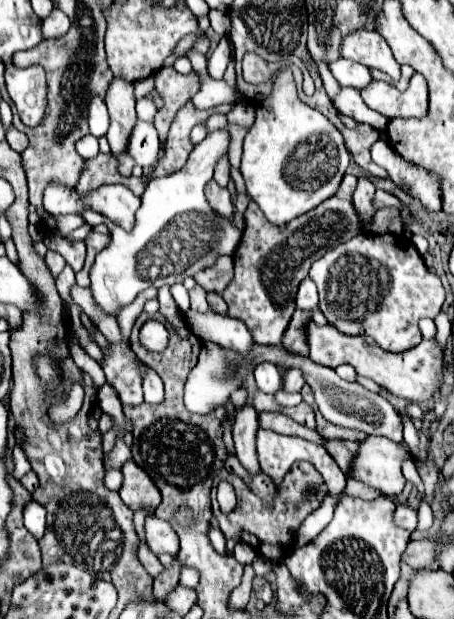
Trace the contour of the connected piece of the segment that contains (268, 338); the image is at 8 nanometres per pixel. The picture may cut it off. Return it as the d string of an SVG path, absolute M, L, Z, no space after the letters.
M345 174L335 196L283 226L273 226L259 206L249 202L245 210L245 232L233 254L235 276L221 296L229 306L229 316L243 320L247 328L251 328L257 344L279 344L279 336L283 336L283 328L287 328L295 312L297 288L301 280L307 278L311 264L335 248L335 244L359 234L359 218L355 210L351 210L351 192L355 190L356 179L353 174Z

